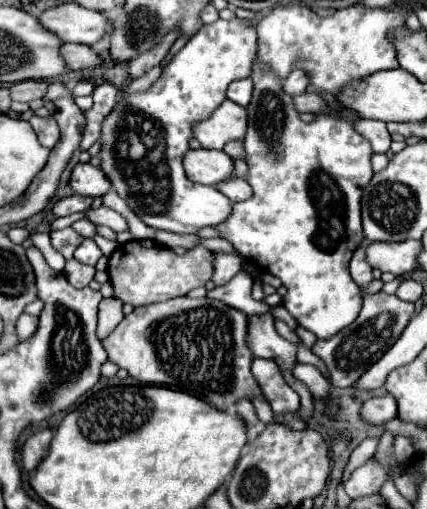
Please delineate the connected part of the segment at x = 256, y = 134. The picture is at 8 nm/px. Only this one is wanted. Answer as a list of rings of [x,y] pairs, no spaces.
[[[253,64],[251,78],[255,90],[253,100],[247,106],[249,128],[245,136],[245,150],[249,166],[247,182],[253,188],[253,198],[247,202],[237,202],[233,206],[233,214],[219,224],[217,230],[237,248],[237,252],[283,282],[287,288],[283,306],[297,320],[297,324],[311,330],[317,338],[331,338],[349,326],[361,310],[361,288],[349,274],[349,260],[363,240],[361,194],[373,176],[373,150],[369,140],[355,130],[353,122],[359,120],[359,116],[353,110],[337,108],[333,110],[337,116],[319,112],[313,122],[305,124],[293,108],[293,100],[289,96],[271,96],[263,102],[263,88],[281,88],[281,80],[277,80],[273,72],[261,72],[261,68]]]

